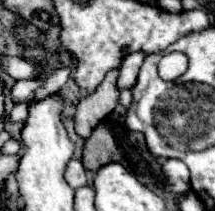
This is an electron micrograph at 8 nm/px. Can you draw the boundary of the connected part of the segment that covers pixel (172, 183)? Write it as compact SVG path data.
M167 158L161 162L163 166L163 172L167 176L167 188L169 192L179 192L179 194L185 194L191 190L191 184L189 184L189 168L177 160L177 158Z

